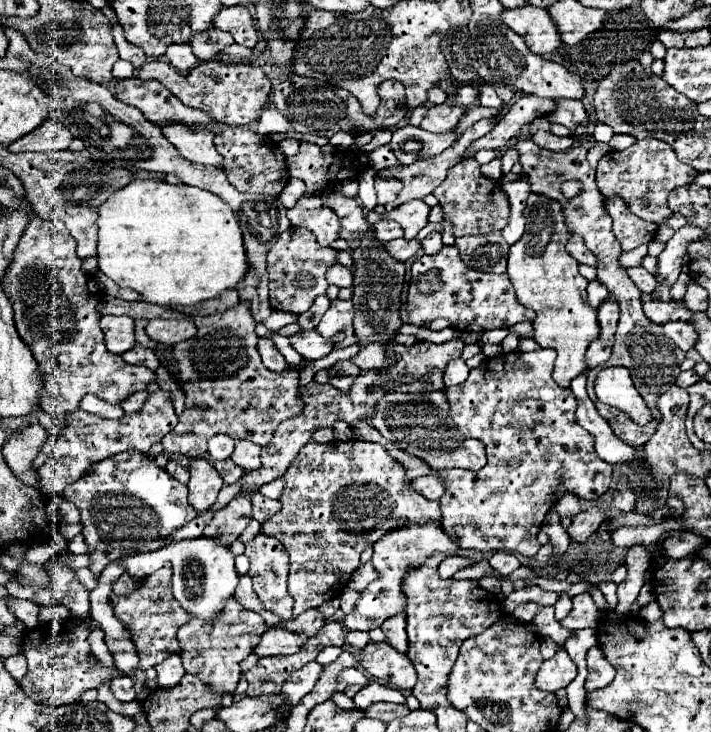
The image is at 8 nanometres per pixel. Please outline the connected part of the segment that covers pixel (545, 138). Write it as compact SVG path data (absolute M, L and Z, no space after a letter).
M538 131L536 135L532 135L532 141L536 145L540 145L542 149L550 149L550 151L566 151L570 147L576 145L576 139L574 137L558 137L554 133L548 133L548 131Z

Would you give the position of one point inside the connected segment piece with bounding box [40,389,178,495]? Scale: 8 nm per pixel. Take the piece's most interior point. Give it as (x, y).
(87, 439)

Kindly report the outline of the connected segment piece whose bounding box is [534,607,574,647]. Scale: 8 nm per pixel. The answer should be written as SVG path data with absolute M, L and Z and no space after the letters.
M542 607L542 611L538 611L538 619L534 619L534 625L538 627L540 635L550 637L558 647L562 647L564 641L574 635L572 629L562 627L560 621L554 619L554 609L552 607Z

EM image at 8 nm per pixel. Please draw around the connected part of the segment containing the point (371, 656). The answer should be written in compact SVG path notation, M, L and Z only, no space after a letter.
M368 643L362 649L362 659L360 659L364 673L368 677L384 679L392 687L398 687L402 691L412 691L416 685L416 671L414 665L406 655L398 655L398 651L390 649L388 643Z

